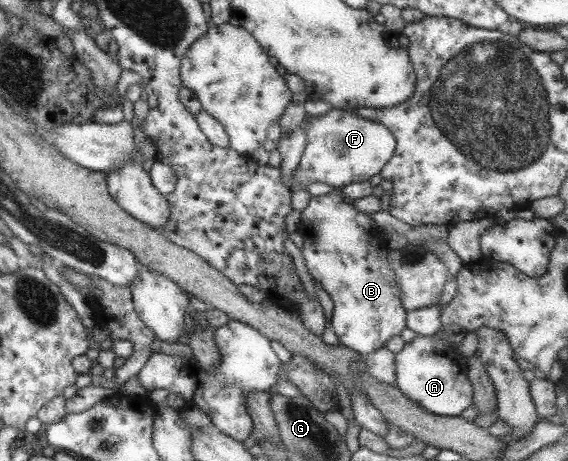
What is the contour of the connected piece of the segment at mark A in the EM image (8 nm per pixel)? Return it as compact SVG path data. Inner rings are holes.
M457 325L443 327L442 340L436 341L431 336L414 337L405 343L398 353L394 354L394 385L409 399L416 402L425 411L439 416L459 416L472 403L472 386L466 377L465 358L455 354L457 344L463 340L466 330Z

